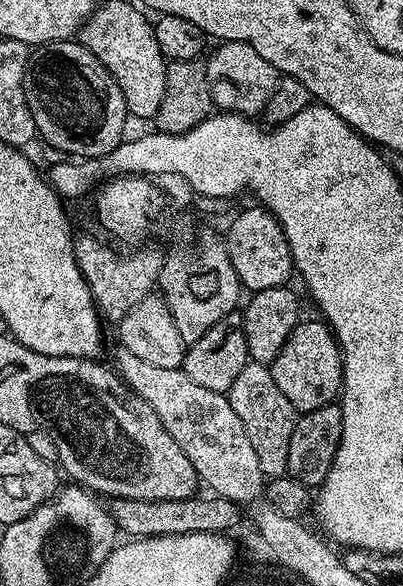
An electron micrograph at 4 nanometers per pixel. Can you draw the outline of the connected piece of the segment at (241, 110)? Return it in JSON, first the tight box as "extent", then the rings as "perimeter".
{"extent":[205,41,281,116],"perimeter":[[[223,41],[216,47],[219,48],[205,59],[212,104],[223,113],[258,116],[265,109],[269,97],[273,97],[273,89],[277,89],[281,77],[279,70],[269,65],[269,61],[247,43]]]}

